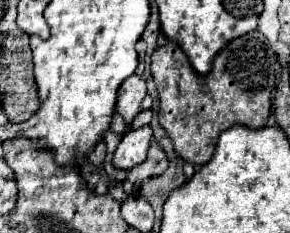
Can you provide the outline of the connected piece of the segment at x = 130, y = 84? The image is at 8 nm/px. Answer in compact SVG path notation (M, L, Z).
M131 75L129 79L125 79L121 83L121 89L117 93L115 111L121 113L127 123L131 123L135 119L135 115L141 111L141 101L145 95L147 95L145 79L139 75Z

